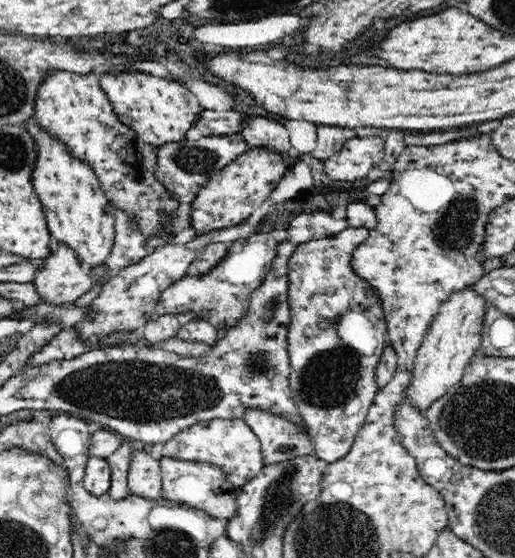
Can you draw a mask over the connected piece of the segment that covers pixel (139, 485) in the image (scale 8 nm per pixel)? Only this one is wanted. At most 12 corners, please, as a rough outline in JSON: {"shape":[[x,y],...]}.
{"shape":[[148,449],[136,452],[128,482],[134,495],[162,499],[161,466]]}

